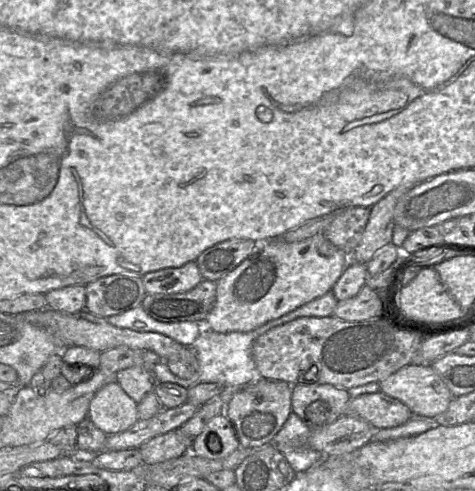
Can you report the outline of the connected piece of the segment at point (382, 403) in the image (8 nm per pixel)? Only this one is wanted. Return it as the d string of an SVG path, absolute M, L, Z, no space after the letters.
M382 392L350 398L345 415L354 415L379 430L403 425L413 418L405 404Z

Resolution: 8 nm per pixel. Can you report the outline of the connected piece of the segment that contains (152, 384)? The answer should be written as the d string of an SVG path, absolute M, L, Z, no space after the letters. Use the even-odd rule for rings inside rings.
M142 366L123 369L115 374L115 382L136 403L150 392L153 392L158 383L150 370Z

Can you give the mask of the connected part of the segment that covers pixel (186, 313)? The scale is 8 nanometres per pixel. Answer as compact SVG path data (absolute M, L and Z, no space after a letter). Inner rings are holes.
M203 279L194 288L180 293L159 293L144 296L141 306L161 322L197 321L205 323L216 300L217 283Z

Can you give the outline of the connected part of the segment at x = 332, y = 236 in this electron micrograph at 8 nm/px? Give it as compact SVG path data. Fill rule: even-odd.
M356 206L332 213L336 214L323 235L340 250L351 253L361 240L370 217L370 208Z

